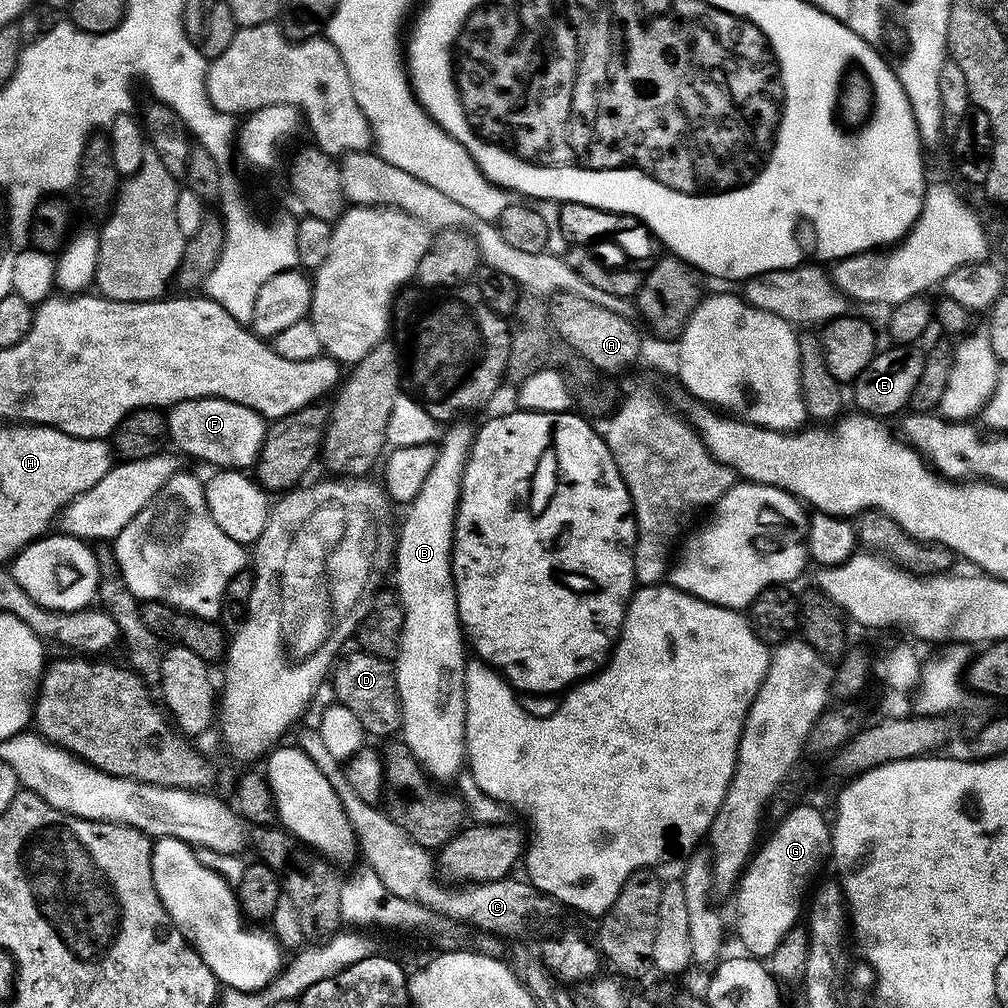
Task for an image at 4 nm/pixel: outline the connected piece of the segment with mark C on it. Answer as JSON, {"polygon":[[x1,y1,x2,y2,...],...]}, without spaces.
{"polygon":[[317,727,302,728,297,731,297,734,299,733,296,740,297,747,311,758,333,787,355,832,357,847,363,861,373,868,392,894,420,904,449,918,452,922,457,922,457,920,468,922,482,929,480,931,483,933,500,938,522,935,526,928,526,918,533,910,540,912,546,909,548,904,550,905,549,897,537,891,529,881,522,878,516,880,514,876,498,880,468,882,457,885,454,890,440,886,433,879,434,874,436,875,436,860,431,851,409,839,383,809,364,802,355,793,350,780,346,778,345,767,341,761,329,753]]}

